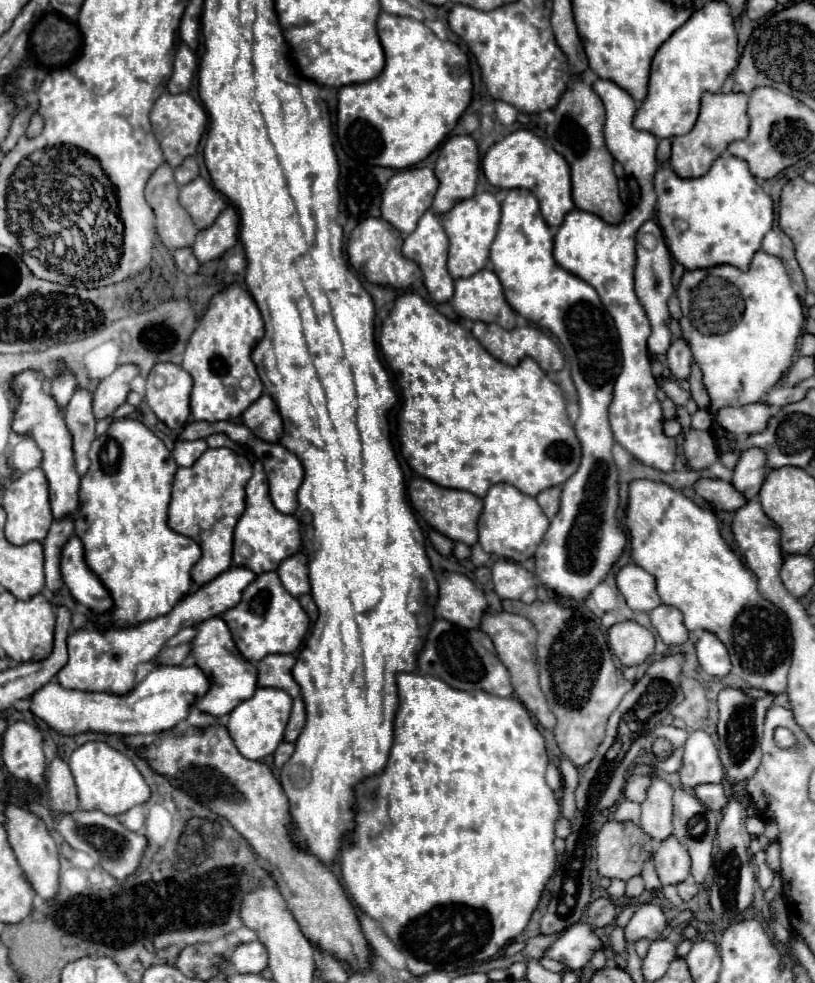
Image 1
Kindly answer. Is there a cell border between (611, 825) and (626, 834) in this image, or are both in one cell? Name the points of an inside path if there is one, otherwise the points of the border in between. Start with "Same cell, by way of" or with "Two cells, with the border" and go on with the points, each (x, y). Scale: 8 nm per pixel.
Same cell, by way of (625, 836)

